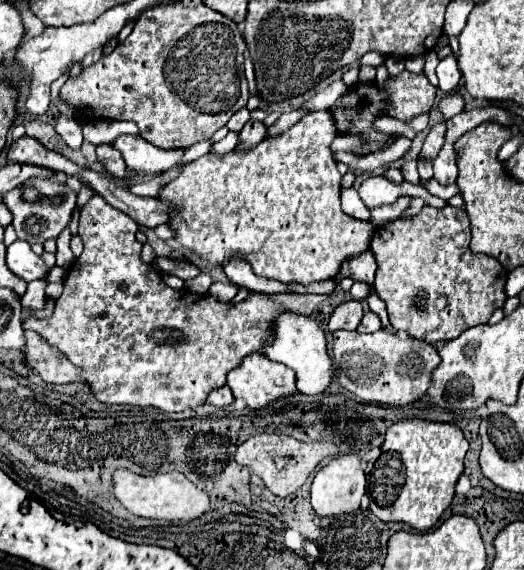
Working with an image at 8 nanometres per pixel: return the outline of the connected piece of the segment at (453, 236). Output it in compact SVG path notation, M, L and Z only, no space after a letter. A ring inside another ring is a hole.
M424 206L422 214L410 218L398 218L388 222L384 228L374 232L370 250L376 258L376 294L384 300L394 330L406 330L410 336L420 338L428 344L440 340L454 340L466 328L484 324L490 320L492 312L506 302L506 276L508 270L498 264L498 260L486 254L474 254L470 250L470 222L462 208L432 208Z

